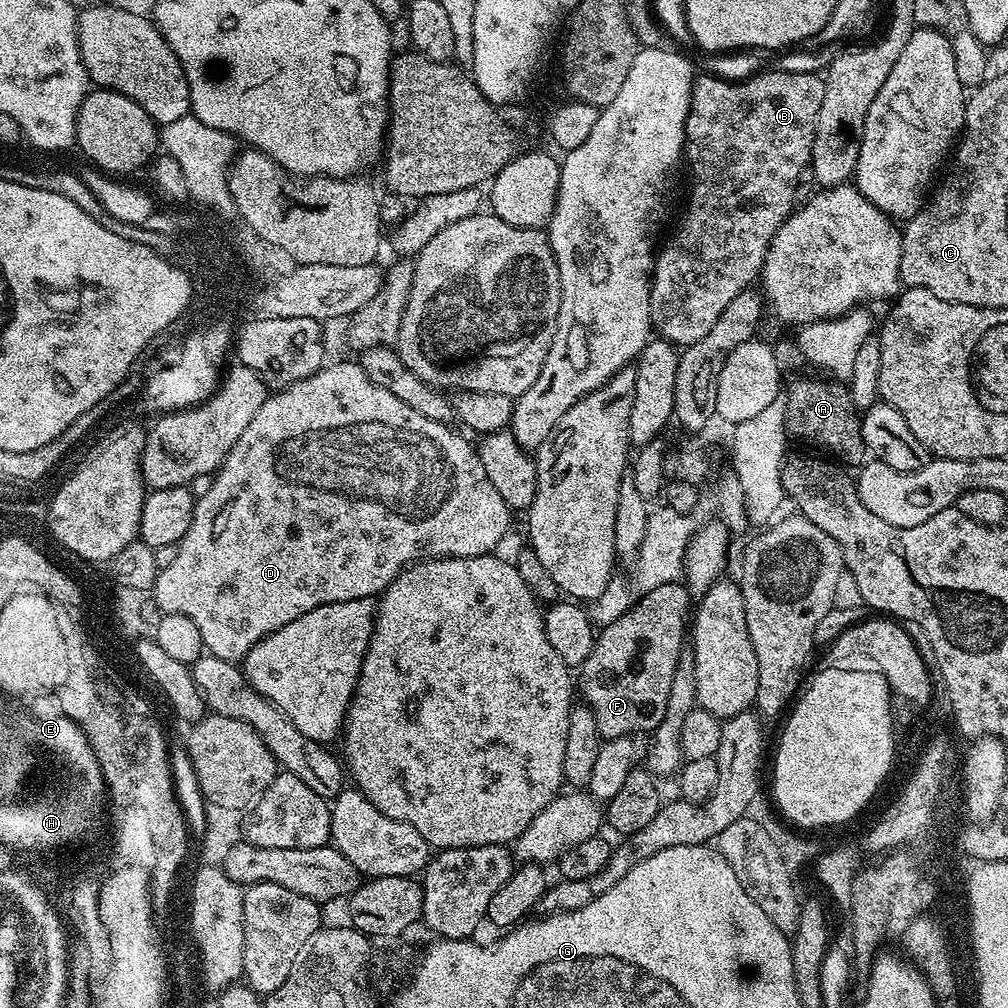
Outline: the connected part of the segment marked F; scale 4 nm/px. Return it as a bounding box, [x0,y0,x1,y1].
[578,582,690,740]

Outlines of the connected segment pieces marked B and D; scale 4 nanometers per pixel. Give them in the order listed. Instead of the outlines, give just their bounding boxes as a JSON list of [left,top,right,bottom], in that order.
[[650,70,824,346],[150,363,510,662]]

